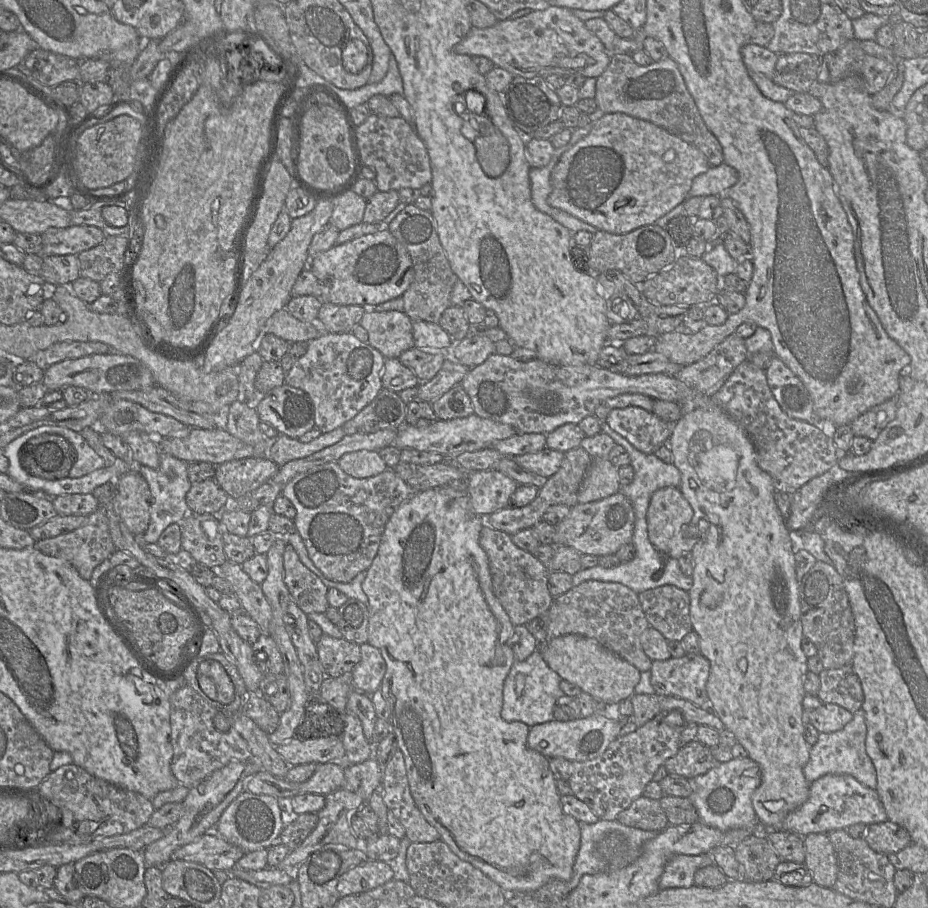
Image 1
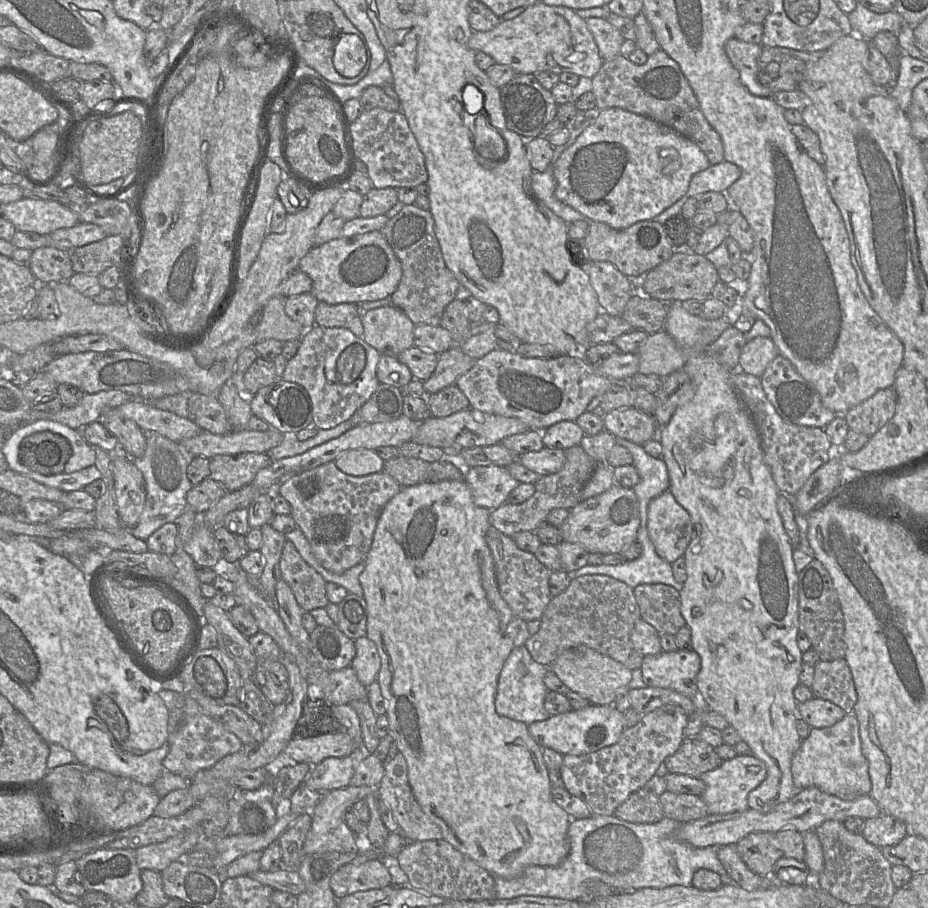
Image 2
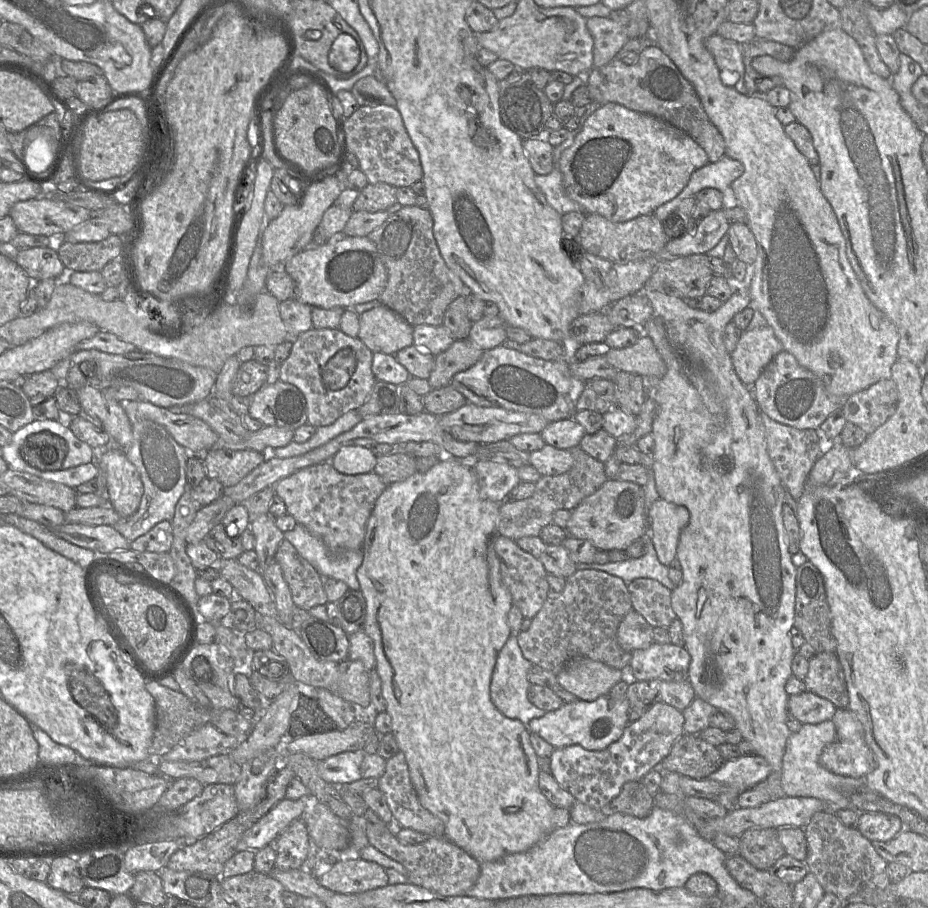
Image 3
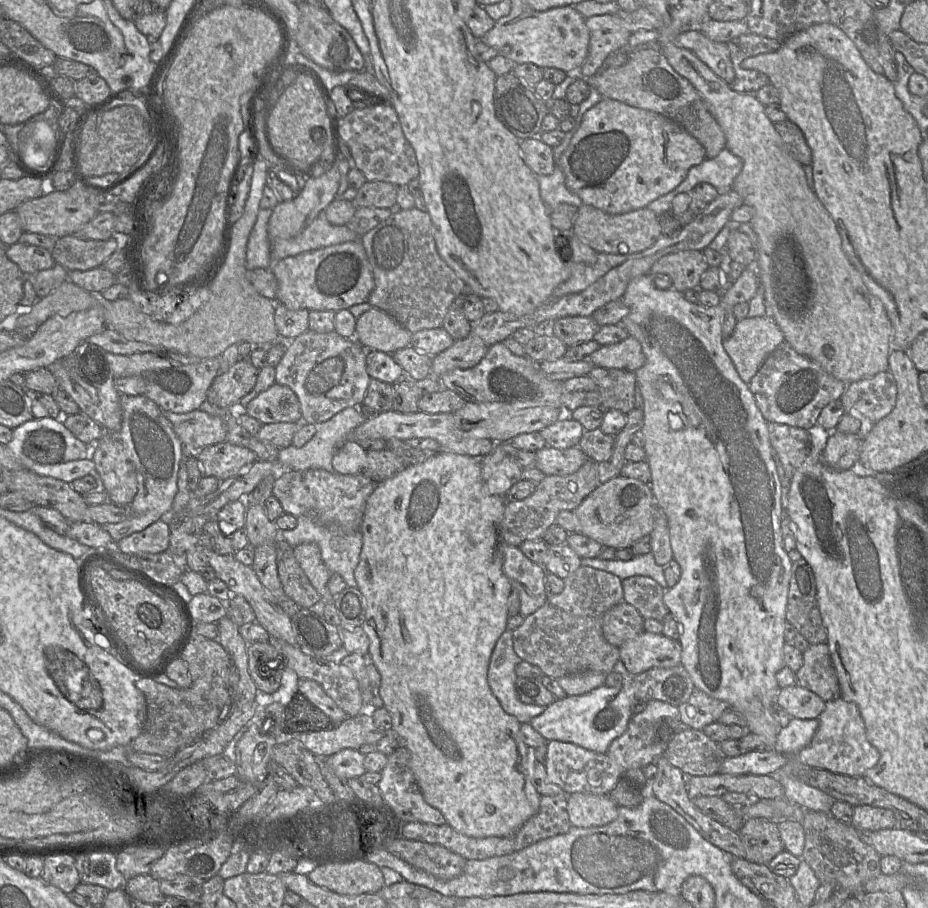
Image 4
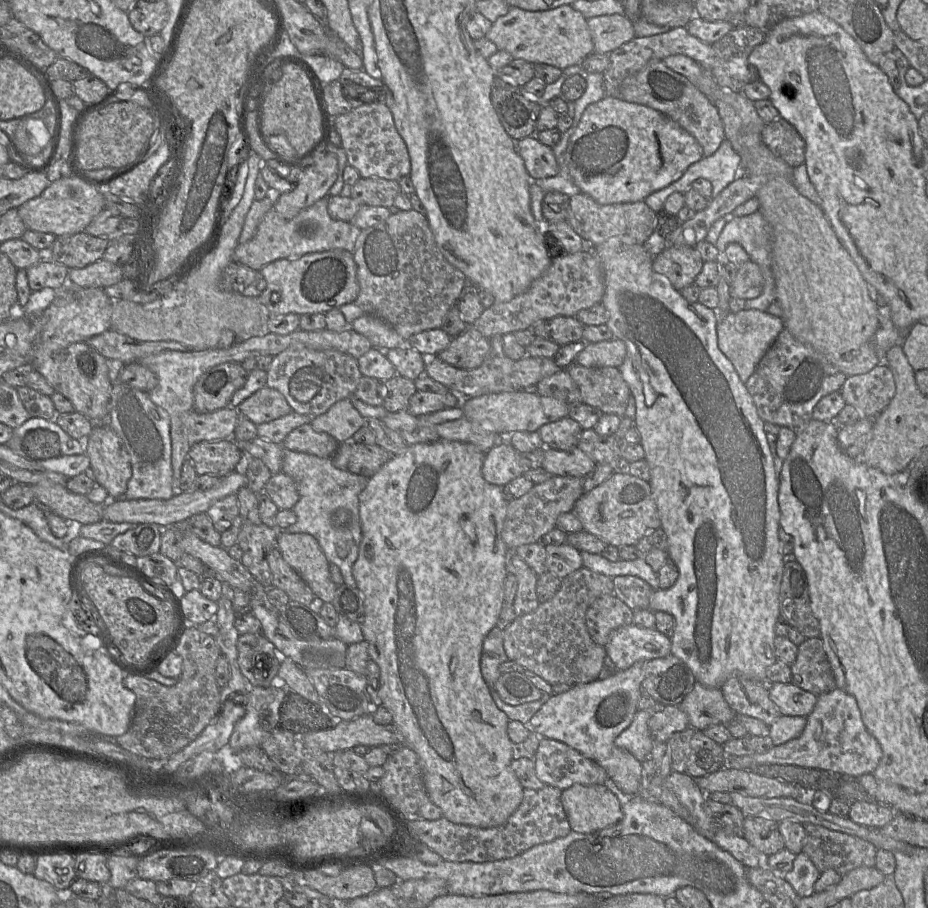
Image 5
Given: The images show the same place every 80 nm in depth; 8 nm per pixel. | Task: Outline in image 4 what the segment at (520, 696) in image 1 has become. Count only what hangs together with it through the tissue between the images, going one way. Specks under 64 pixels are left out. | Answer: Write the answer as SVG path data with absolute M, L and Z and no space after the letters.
M506 630L493 649L487 681L502 709L522 724L529 723L532 718L540 715L545 707L525 704L518 699L515 690L515 681L518 677L515 667L521 661L513 648L512 632Z

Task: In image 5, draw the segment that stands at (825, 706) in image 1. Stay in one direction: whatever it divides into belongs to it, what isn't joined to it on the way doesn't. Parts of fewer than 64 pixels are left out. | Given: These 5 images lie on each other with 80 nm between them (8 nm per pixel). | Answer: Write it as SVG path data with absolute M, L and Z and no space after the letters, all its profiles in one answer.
M769 683L768 692L782 715L807 717L815 708L818 696L792 683Z

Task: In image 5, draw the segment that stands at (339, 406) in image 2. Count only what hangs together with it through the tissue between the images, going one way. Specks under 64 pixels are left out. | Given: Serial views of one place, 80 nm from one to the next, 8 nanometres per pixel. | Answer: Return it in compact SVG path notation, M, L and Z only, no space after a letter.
M288 348L274 356L267 370L267 386L281 392L293 411L317 417L336 402L352 398L362 376L358 359L350 354L334 349Z

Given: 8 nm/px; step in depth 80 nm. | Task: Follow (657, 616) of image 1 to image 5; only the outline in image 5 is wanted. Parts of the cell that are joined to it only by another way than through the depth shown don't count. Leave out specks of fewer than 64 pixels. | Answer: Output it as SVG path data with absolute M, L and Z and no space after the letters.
M624 575L613 578L614 595L632 610L650 609L654 589L637 576Z

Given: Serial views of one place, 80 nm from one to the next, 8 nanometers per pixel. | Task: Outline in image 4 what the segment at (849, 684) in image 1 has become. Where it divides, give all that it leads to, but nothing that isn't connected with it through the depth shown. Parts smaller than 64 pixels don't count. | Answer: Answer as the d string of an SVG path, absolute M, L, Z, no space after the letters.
M826 643L810 644L803 652L803 665L795 675L797 685L814 692L825 702L841 697L837 673Z

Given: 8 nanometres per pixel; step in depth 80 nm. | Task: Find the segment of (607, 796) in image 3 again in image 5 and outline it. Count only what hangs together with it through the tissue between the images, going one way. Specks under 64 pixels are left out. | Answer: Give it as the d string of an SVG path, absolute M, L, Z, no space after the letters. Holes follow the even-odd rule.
M658 702L649 709L637 711L631 724L614 740L615 745L631 753L642 764L651 756L654 744L649 729L649 719L665 706ZM541 737L533 759L538 779L561 791L574 784L609 787L610 778L603 767L560 741Z

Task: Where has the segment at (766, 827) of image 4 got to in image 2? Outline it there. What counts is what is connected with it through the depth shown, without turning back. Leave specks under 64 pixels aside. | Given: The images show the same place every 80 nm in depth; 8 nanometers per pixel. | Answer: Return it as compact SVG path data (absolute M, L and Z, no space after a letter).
M753 832L735 845L742 861L754 873L770 876L775 863L784 856L775 833Z

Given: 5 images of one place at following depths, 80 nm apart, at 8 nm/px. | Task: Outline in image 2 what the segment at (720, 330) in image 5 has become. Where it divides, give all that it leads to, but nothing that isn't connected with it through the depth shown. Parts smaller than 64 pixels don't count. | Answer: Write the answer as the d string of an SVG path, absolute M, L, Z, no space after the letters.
M770 336L755 337L743 347L738 370L761 377L777 355L779 355L778 350Z

